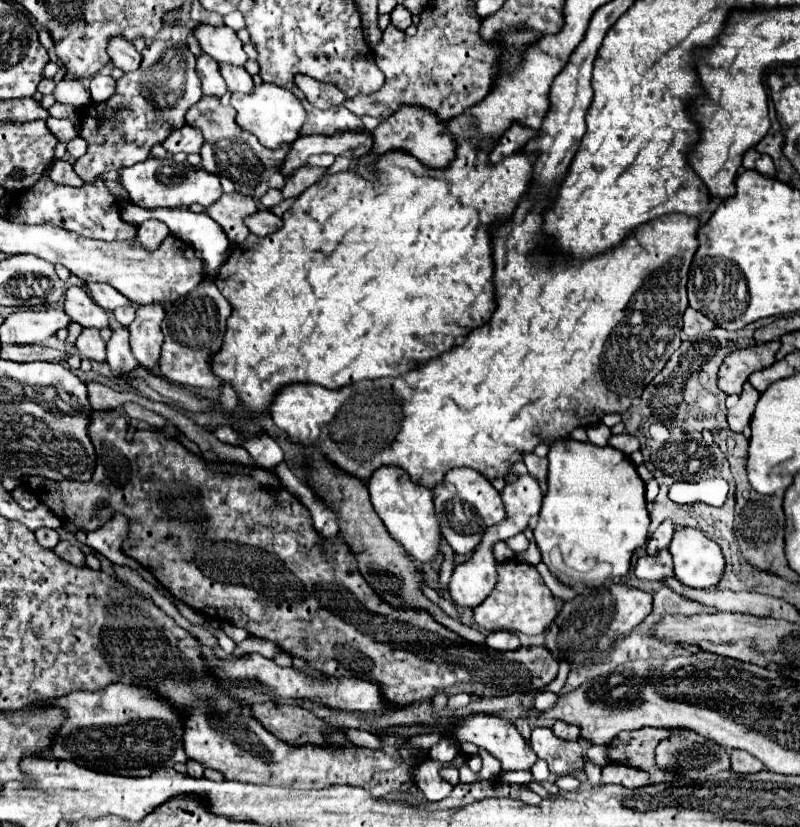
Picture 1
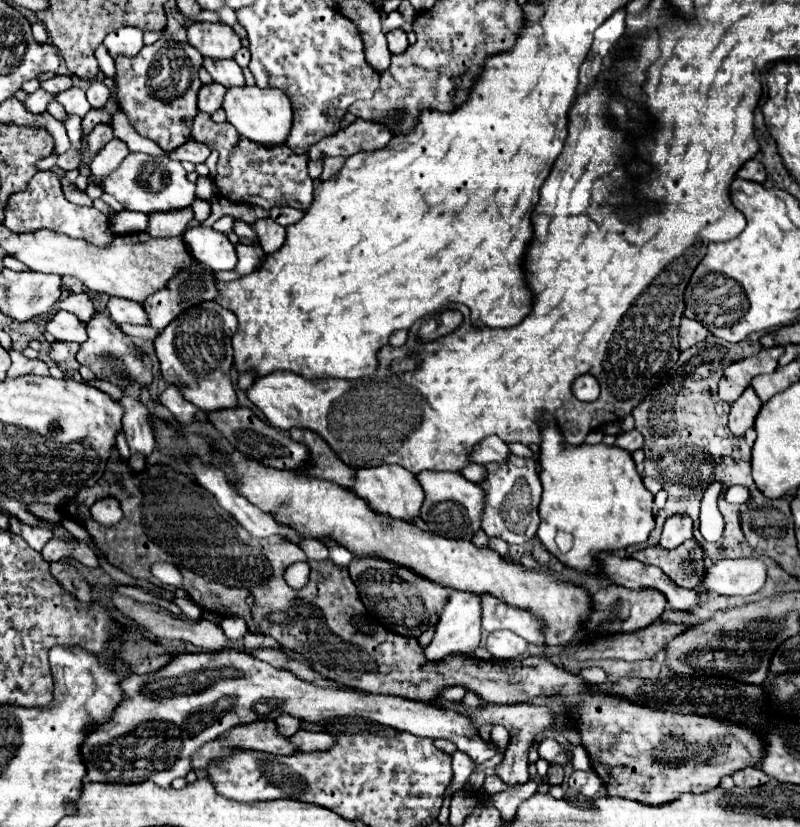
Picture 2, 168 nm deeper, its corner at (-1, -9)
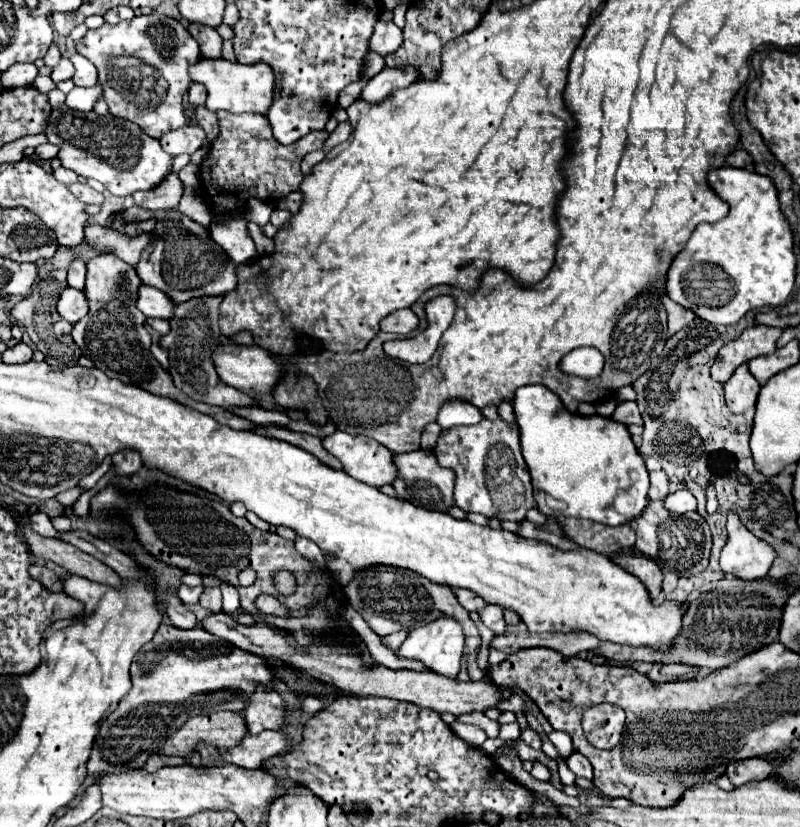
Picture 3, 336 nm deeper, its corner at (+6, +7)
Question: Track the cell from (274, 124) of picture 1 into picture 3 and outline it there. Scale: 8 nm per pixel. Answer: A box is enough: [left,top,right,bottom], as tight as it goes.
[189,58,273,114]

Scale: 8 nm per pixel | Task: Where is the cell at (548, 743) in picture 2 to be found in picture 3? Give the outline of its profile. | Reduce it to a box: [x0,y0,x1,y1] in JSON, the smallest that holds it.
[521,728,541,750]

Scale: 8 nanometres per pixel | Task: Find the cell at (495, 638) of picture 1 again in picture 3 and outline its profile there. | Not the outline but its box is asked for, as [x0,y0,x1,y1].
[479,606,507,634]

